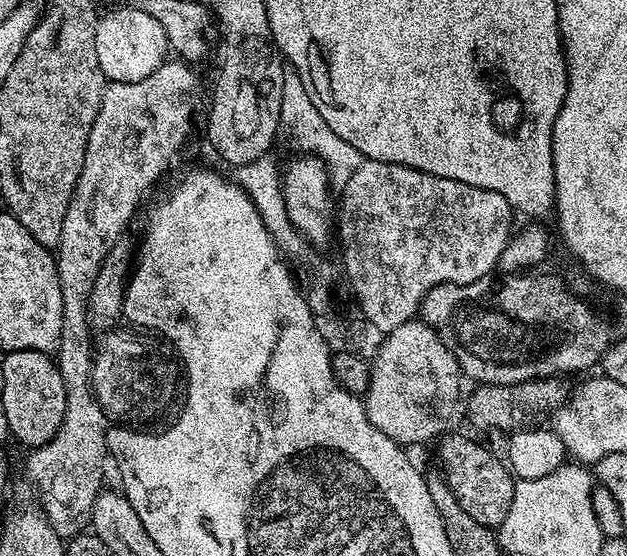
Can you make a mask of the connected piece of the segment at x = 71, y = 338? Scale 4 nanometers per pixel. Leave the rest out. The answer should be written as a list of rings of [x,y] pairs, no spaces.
[[[169,58],[142,81],[106,83],[99,114],[95,114],[95,126],[91,126],[91,138],[87,138],[83,170],[71,206],[67,208],[67,218],[63,220],[63,234],[55,249],[59,286],[63,290],[63,330],[55,359],[67,390],[67,410],[55,438],[32,449],[25,460],[26,474],[33,480],[45,480],[43,511],[55,534],[62,538],[82,535],[90,527],[95,498],[103,491],[101,479],[105,476],[105,456],[107,460],[109,452],[109,421],[105,419],[100,399],[95,392],[93,396],[93,388],[89,385],[89,379],[95,372],[95,365],[90,361],[89,299],[95,278],[99,278],[103,258],[107,258],[117,241],[122,239],[124,232],[121,231],[136,214],[141,195],[168,170],[169,163],[176,158],[177,151],[184,146],[193,128],[193,115],[197,112],[197,99],[201,96],[201,80],[192,71],[196,72],[186,61]]]

